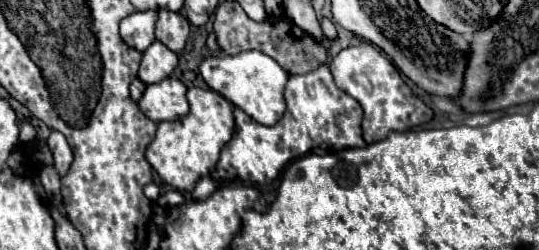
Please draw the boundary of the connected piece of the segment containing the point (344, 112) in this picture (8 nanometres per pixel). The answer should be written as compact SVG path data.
M326 64L320 68L296 74L288 78L286 84L286 112L274 126L262 126L254 118L250 118L240 108L234 108L236 132L232 140L222 148L220 162L210 174L218 182L254 182L266 184L274 180L280 170L298 156L314 148L328 148L328 152L340 152L344 148L364 148L362 140L362 116L364 110L360 104L342 92L332 78L332 72Z

